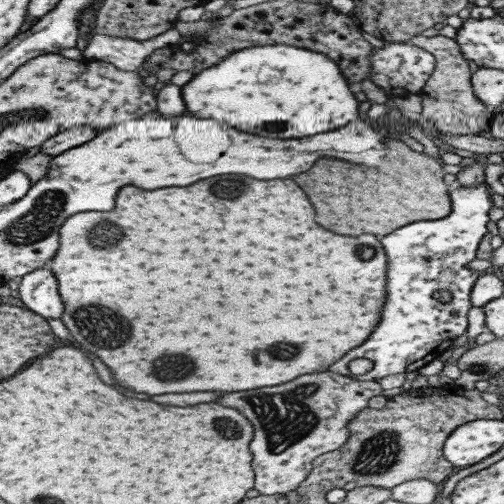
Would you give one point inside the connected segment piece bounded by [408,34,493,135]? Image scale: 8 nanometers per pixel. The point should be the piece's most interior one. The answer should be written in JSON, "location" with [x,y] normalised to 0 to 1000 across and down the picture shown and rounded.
{"location":[891,204]}

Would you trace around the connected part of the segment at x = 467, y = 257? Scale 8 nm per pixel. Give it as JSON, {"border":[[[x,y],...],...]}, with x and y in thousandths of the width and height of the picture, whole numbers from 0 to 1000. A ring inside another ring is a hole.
{"border":[[[960,359],[938,371],[915,371],[899,367],[891,373],[891,393],[895,417],[883,431],[867,437],[831,437],[804,444],[776,464],[756,472],[756,484],[764,492],[764,504],[772,512],[772,532],[768,532],[768,599],[756,623],[756,639],[748,643],[748,655],[724,683],[712,690],[700,690],[700,698],[688,698],[669,722],[653,726],[657,738],[681,742],[708,756],[752,756],[764,746],[813,740],[819,734],[843,728],[855,714],[879,710],[893,692],[893,687],[907,669],[915,667],[927,647],[927,615],[935,611],[931,583],[942,554],[950,548],[950,538],[940,538],[927,530],[935,516],[942,516],[942,500],[950,476],[966,464],[962,444],[970,440],[966,421],[978,409],[970,393],[970,367]],[[863,575],[883,575],[891,579],[895,593],[889,599],[871,599],[855,583]],[[704,710],[728,710],[740,726],[724,742],[700,746],[688,734],[688,722]]]}

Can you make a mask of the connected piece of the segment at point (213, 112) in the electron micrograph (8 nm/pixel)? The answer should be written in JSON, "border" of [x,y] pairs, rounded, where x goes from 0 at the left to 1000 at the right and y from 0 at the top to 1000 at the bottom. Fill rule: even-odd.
{"border":[[[542,87],[474,99],[450,119],[399,139],[359,171],[359,194],[387,234],[419,234],[478,262],[565,278],[657,262],[700,238],[710,214],[702,175],[649,111]]]}

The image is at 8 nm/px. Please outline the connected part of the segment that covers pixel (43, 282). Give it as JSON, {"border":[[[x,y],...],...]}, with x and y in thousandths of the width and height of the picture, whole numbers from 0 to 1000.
{"border":[[[97,522],[50,544],[34,579],[50,611],[87,633],[117,631],[125,619],[125,603],[113,583],[113,556],[105,552]]]}

